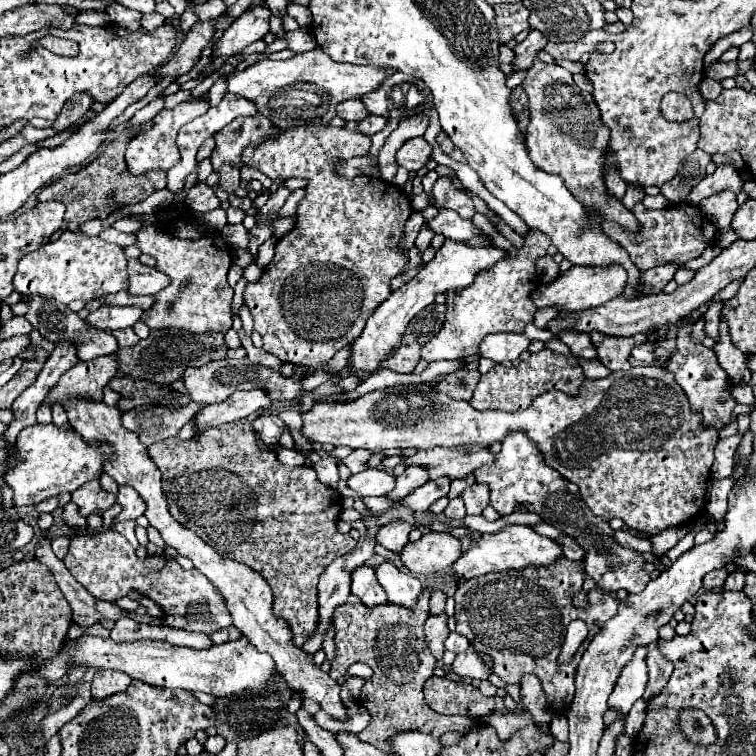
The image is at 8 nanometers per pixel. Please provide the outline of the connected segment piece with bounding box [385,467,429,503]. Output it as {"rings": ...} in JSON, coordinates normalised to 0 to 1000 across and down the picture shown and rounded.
{"rings":[[[538,618],[533,623],[533,628],[525,631],[525,642],[520,649],[515,649],[509,657],[517,663],[517,665],[525,665],[530,663],[533,657],[538,657],[538,652],[546,652],[546,647],[562,642],[567,636],[567,628],[562,626],[560,618]]]}

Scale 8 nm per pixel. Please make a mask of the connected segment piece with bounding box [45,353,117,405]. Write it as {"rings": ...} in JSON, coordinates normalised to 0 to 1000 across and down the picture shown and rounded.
{"rings":[[[155,467],[144,472],[128,472],[128,478],[102,478],[86,496],[81,496],[78,507],[65,517],[60,533],[83,533],[86,525],[107,522],[123,530],[134,528],[136,512],[155,493]]]}

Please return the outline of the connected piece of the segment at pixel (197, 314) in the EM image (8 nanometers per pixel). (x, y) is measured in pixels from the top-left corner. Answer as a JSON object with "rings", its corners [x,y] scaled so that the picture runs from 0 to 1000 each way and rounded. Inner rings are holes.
{"rings":[[[179,284],[179,290],[192,292],[189,303],[181,308],[181,327],[208,343],[205,356],[218,358],[218,364],[226,366],[226,377],[208,388],[208,401],[202,409],[192,411],[187,422],[200,435],[234,433],[253,440],[298,440],[306,435],[308,382],[300,374],[300,358],[308,348],[308,340],[303,324],[298,324],[298,316],[292,311],[274,311],[261,319],[245,319],[224,306],[208,306],[202,295],[205,284]],[[245,369],[253,369],[253,374],[247,382],[239,382]]]}

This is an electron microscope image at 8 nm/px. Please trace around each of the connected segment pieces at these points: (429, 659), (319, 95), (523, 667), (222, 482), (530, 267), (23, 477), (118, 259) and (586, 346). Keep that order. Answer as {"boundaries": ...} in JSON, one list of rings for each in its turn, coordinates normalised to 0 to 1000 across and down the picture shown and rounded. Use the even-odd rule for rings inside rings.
{"boundaries":[[[[562,779],[552,795],[552,800],[546,806],[533,806],[528,800],[501,800],[501,803],[483,803],[472,790],[464,790],[462,798],[451,800],[443,811],[443,869],[438,872],[438,888],[435,893],[440,898],[448,898],[451,893],[456,893],[456,888],[467,880],[467,877],[485,877],[488,882],[493,882],[493,896],[485,901],[485,906],[480,906],[478,919],[475,919],[475,930],[488,940],[491,954],[485,959],[483,967],[475,970],[475,978],[483,983],[496,985],[499,991],[509,991],[515,999],[520,999],[520,993],[512,985],[512,975],[517,970],[528,970],[528,967],[557,967],[557,970],[567,970],[575,978],[581,978],[586,970],[591,967],[607,967],[607,970],[620,970],[626,964],[626,951],[612,948],[612,946],[581,946],[575,943],[560,925],[560,906],[562,901],[573,893],[575,885],[575,872],[567,864],[567,856],[562,853],[562,840],[560,840],[560,824],[567,816],[567,782]]],[[[414,65],[380,81],[348,78],[321,94],[306,97],[300,102],[300,123],[335,134],[340,147],[356,155],[356,160],[372,171],[382,165],[430,165],[443,155],[446,136],[496,120],[501,110],[520,97],[520,91],[493,86],[446,83],[438,81],[438,75],[425,65]]],[[[739,737],[731,747],[721,747],[721,750],[702,750],[702,747],[700,747],[697,753],[684,753],[684,755],[673,755],[673,758],[644,758],[644,761],[636,761],[636,763],[631,763],[631,766],[612,769],[612,774],[604,774],[604,782],[602,782],[602,819],[604,819],[604,837],[615,840],[615,843],[620,845],[620,851],[623,851],[634,864],[642,864],[642,866],[647,866],[647,869],[652,872],[652,890],[655,890],[657,896],[663,896],[668,903],[687,903],[689,896],[692,896],[694,890],[708,890],[708,893],[716,898],[716,903],[718,903],[718,911],[721,911],[721,919],[724,919],[724,933],[726,933],[726,938],[729,938],[731,943],[745,943],[747,938],[753,938],[753,933],[755,933],[755,927],[758,927],[763,874],[769,872],[766,861],[771,864],[771,861],[776,858],[779,848],[790,840],[790,832],[795,832],[795,827],[798,827],[800,821],[806,821],[806,819],[816,811],[816,800],[819,800],[816,792],[811,792],[811,787],[806,787],[806,784],[800,784],[800,782],[779,782],[779,784],[776,784],[776,790],[779,790],[779,803],[776,803],[776,806],[761,806],[758,798],[755,798],[755,792],[758,792],[761,784],[766,784],[766,782],[771,779],[771,769],[774,769],[774,750],[771,750],[771,742],[753,742],[753,739],[747,739],[747,737]],[[758,819],[771,819],[771,821],[776,824],[776,829],[779,829],[779,840],[776,840],[774,848],[769,851],[769,856],[766,856],[766,861],[761,864],[758,874],[750,877],[750,880],[739,880],[737,869],[739,869],[739,861],[742,861],[742,853],[745,853],[745,845],[747,845],[750,827],[753,827]]],[[[327,554],[292,565],[274,567],[263,578],[237,583],[224,578],[218,583],[197,589],[196,599],[216,626],[216,649],[224,665],[226,681],[253,702],[258,702],[274,721],[279,721],[290,734],[308,742],[329,747],[340,755],[361,779],[361,807],[366,816],[388,827],[388,853],[401,856],[401,851],[419,832],[419,769],[422,761],[438,747],[440,739],[462,731],[470,724],[464,708],[446,702],[446,689],[451,681],[451,655],[430,644],[414,618],[382,618],[374,615],[364,597],[343,591],[337,573]]],[[[700,303],[694,311],[694,321],[684,329],[684,337],[676,340],[673,335],[657,345],[649,356],[639,356],[631,361],[628,372],[615,382],[599,382],[591,390],[591,425],[583,438],[557,462],[557,470],[565,480],[581,475],[612,475],[628,470],[634,454],[647,440],[692,440],[694,430],[705,425],[708,403],[702,398],[705,382],[710,382],[716,373],[710,373],[710,353],[708,345],[721,340],[726,329],[726,313]],[[681,380],[681,396],[679,396]]],[[[46,560],[41,565],[33,565],[20,583],[20,594],[22,597],[9,604],[17,620],[12,620],[7,628],[7,636],[20,649],[20,671],[49,668],[62,657],[73,657],[86,649],[94,652],[110,639],[131,634],[136,626],[139,604],[147,610],[152,604],[152,597],[142,586],[123,591],[102,570],[81,567],[70,560]]],[[[86,303],[75,319],[57,324],[25,345],[20,382],[36,390],[67,393],[78,401],[94,401],[99,396],[118,398],[165,385],[171,380],[168,369],[168,343],[157,324],[134,319],[131,313],[118,313],[107,306]]],[[[742,440],[739,448],[755,459],[755,467],[766,475],[787,475],[790,464],[776,440]]]]}

